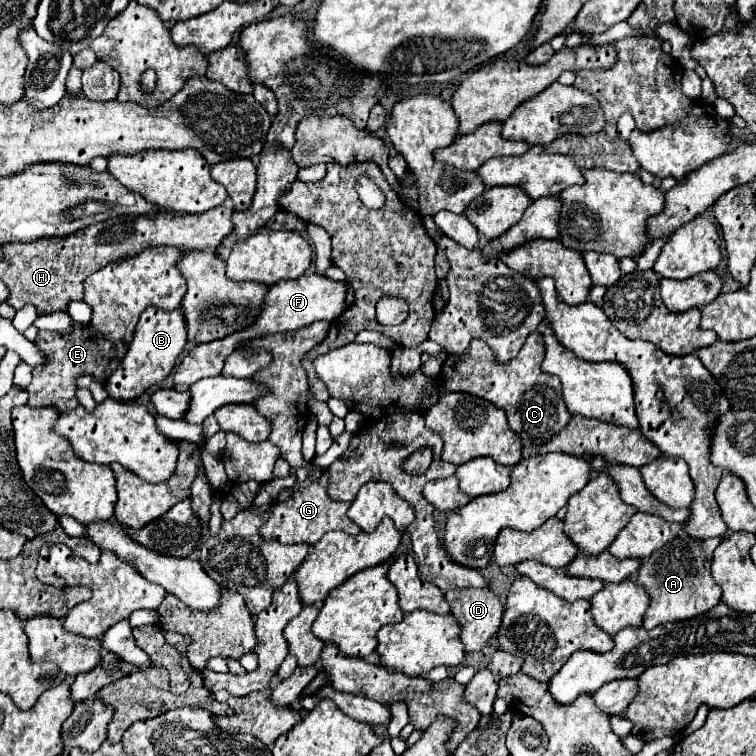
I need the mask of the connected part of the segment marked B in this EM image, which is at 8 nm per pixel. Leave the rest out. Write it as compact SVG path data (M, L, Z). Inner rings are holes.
M154 306L144 310L136 324L136 332L126 356L106 380L108 396L112 400L124 400L124 402L136 400L138 396L142 396L142 392L162 382L172 372L172 368L176 366L176 358L180 356L184 346L186 346L186 322L182 310L174 310L170 314Z

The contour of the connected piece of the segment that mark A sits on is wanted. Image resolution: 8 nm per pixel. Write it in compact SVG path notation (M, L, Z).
M682 530L672 542L668 542L668 546L662 546L660 550L656 550L656 554L642 562L636 582L648 590L652 600L650 608L644 614L642 626L646 630L666 622L694 618L702 612L708 612L720 602L722 590L710 576L712 552L720 542L722 538L710 538L708 542L692 542L692 538L688 538L688 534L684 534Z

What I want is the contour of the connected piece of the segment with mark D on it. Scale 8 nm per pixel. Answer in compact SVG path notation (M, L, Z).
M452 590L446 594L452 614L462 624L462 642L466 652L482 650L496 630L504 608L492 590Z

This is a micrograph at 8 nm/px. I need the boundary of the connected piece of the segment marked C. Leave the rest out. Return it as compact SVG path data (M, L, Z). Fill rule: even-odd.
M538 330L528 336L518 356L504 364L500 364L496 356L488 352L486 342L472 340L464 354L448 356L444 360L442 364L444 386L446 392L466 392L492 402L496 408L502 408L508 416L510 428L522 440L524 456L532 456L546 440L558 434L570 420L566 404L562 400L560 380L540 370L542 358L544 358L544 342Z

